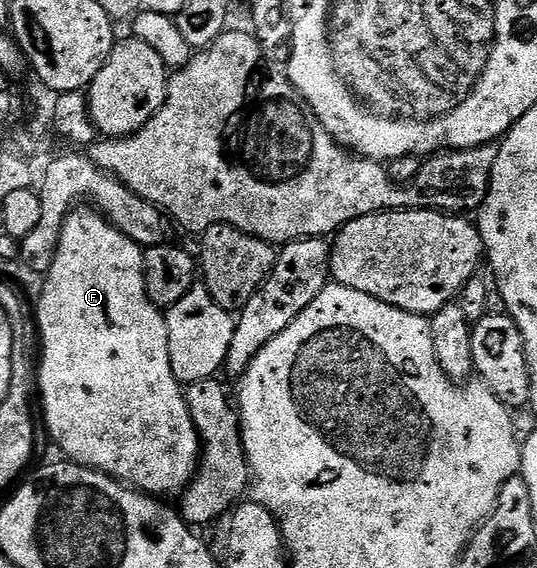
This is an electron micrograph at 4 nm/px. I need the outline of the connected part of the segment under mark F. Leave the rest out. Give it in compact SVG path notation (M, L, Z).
M77 206L69 212L62 226L62 234L58 242L58 250L50 270L46 273L45 288L35 305L34 320L40 323L40 336L44 339L44 357L38 368L38 396L44 399L44 420L48 423L48 432L52 440L65 452L67 459L84 468L94 468L107 476L115 476L117 480L156 498L168 498L171 492L180 494L192 483L198 472L202 455L200 435L196 432L194 422L190 418L188 397L179 378L174 374L174 366L170 364L170 338L165 313L153 304L148 297L144 281L144 249L135 244L122 230L118 230L103 212L95 207Z

